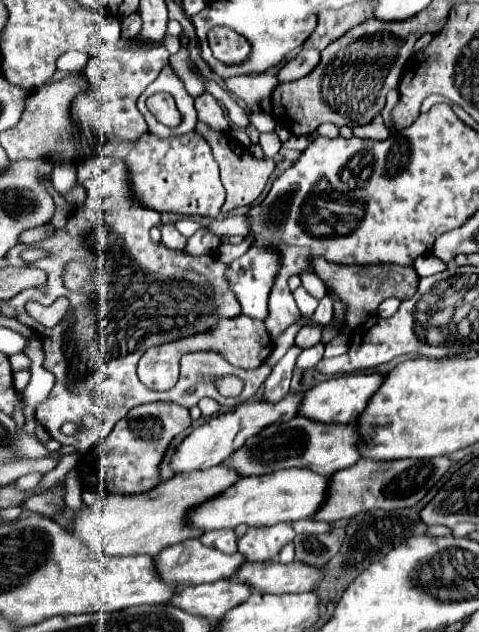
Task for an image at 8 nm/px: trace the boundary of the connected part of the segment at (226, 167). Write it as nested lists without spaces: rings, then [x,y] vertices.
[[[201,128],[201,134],[207,134],[209,146],[213,148],[213,156],[215,156],[219,168],[221,168],[221,182],[223,182],[223,188],[227,192],[227,198],[225,198],[225,204],[223,204],[221,210],[229,212],[229,210],[239,208],[239,206],[249,206],[265,188],[265,184],[267,184],[267,180],[269,180],[269,176],[275,168],[275,162],[255,158],[249,150],[239,146],[233,140],[233,136],[229,136],[229,134],[215,134],[207,128]]]

